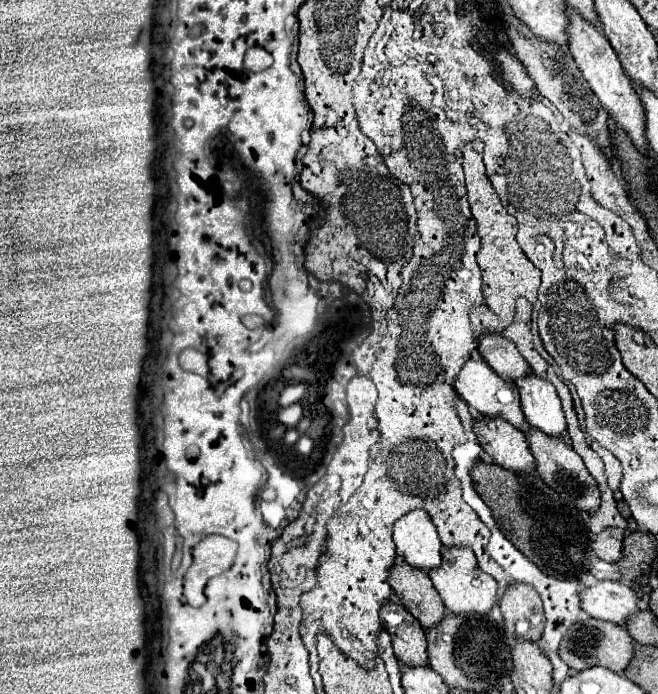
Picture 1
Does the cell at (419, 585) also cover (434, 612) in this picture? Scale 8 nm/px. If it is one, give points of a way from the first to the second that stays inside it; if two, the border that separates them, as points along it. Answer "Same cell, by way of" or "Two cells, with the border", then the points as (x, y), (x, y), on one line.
Same cell, by way of (427, 601)

